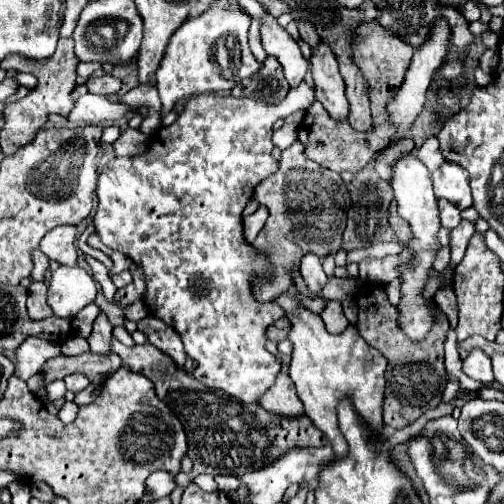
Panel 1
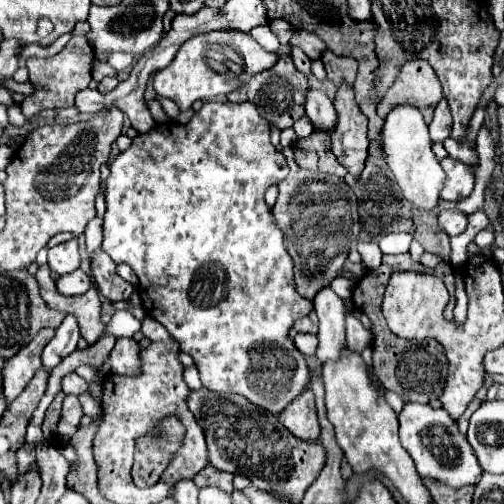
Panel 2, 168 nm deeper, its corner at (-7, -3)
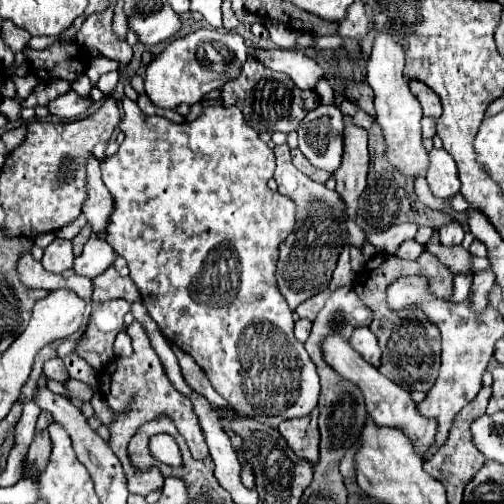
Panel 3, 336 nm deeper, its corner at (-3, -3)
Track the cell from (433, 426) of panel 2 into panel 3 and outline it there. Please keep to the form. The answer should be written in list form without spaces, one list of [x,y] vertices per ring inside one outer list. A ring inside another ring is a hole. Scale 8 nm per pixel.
[[[329,335],[325,341],[323,341],[323,353],[325,353],[325,361],[335,369],[339,371],[341,377],[353,381],[355,385],[361,387],[363,395],[365,395],[365,405],[367,405],[367,411],[371,415],[371,419],[379,425],[389,425],[389,427],[399,427],[407,437],[413,439],[413,445],[415,445],[415,453],[419,457],[423,457],[423,453],[433,445],[433,439],[435,439],[435,421],[433,419],[425,419],[417,413],[415,409],[415,403],[411,401],[409,397],[409,391],[405,391],[403,387],[399,387],[397,383],[393,383],[391,379],[387,379],[385,375],[381,375],[373,365],[365,363],[355,351],[353,347],[349,345],[347,339],[343,339],[341,335]]]

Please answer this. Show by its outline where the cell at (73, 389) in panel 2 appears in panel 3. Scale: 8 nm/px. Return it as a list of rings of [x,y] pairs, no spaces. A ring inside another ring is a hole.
[[[59,357],[47,359],[47,361],[43,363],[43,375],[45,375],[47,379],[61,381],[61,383],[65,383],[65,381],[69,379],[69,373],[67,373],[67,369],[65,369],[65,365],[63,365],[63,359],[59,359]]]

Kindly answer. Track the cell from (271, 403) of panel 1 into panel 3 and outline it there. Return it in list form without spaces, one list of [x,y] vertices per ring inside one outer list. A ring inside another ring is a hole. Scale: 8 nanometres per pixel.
[[[317,411],[303,419],[291,419],[279,425],[279,433],[295,455],[307,459],[309,463],[319,461],[319,429],[317,429]]]

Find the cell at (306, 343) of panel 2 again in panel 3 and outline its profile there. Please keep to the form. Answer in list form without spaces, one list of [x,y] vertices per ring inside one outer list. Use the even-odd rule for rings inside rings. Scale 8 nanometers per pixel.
[[[297,319],[297,321],[295,321],[295,337],[297,337],[301,343],[307,341],[309,331],[311,331],[311,321],[309,321],[309,319]]]

